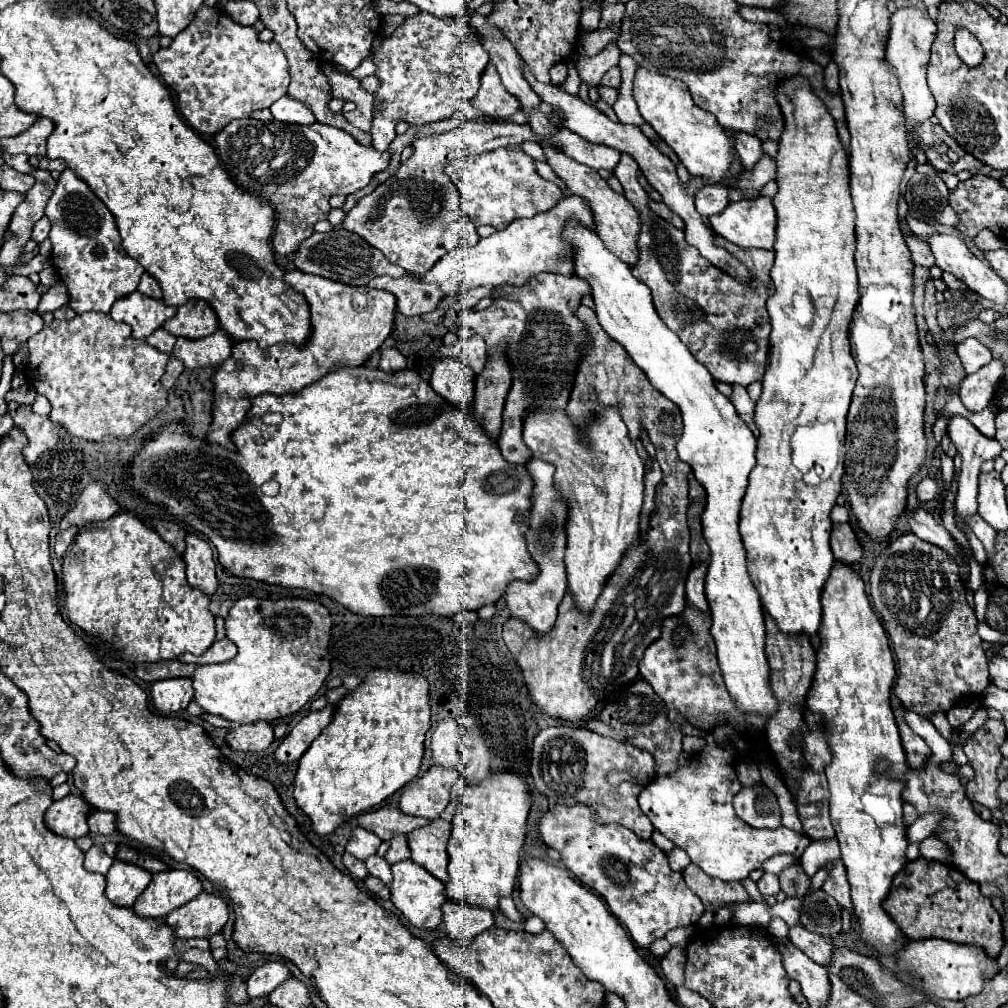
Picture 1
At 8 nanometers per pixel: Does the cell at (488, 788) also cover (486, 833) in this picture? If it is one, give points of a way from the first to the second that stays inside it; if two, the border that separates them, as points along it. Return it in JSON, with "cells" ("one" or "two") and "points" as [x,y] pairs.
{"cells":"one","points":[[492,801]]}

